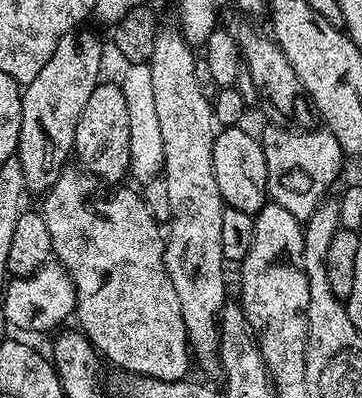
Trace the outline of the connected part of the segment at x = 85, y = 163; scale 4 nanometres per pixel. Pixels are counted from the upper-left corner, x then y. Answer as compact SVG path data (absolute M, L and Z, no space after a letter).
M101 81L86 108L82 108L74 136L74 154L77 159L80 157L79 169L101 183L120 184L124 177L129 177L130 116L126 113L126 96L122 96L122 88L115 81Z

